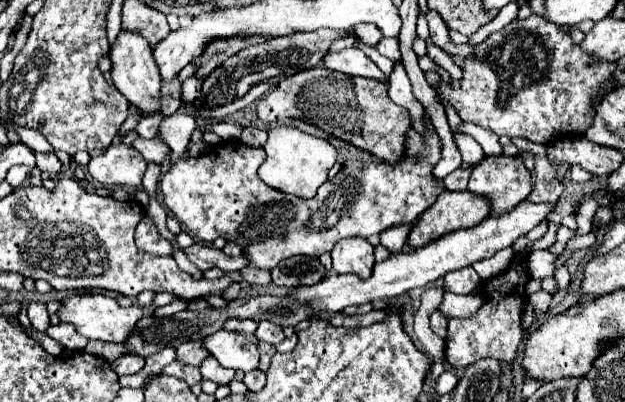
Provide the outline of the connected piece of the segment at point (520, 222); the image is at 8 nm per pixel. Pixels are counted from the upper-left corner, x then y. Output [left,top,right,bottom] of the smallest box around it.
[290,201,554,313]

